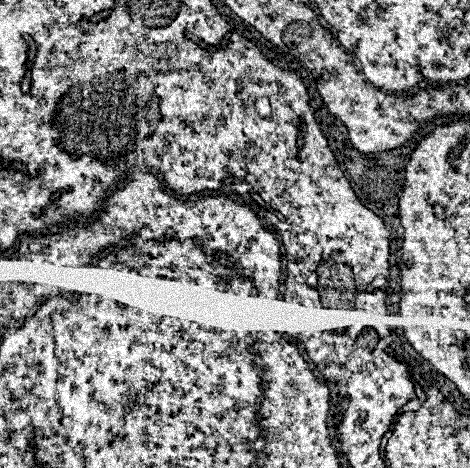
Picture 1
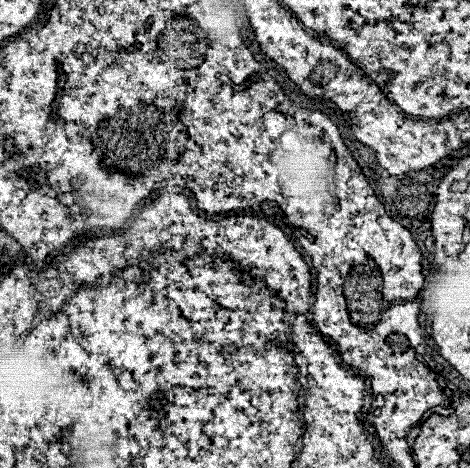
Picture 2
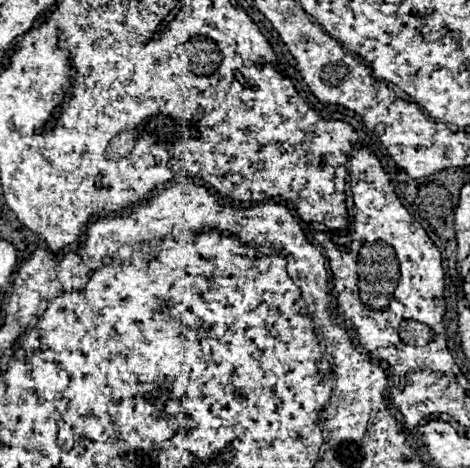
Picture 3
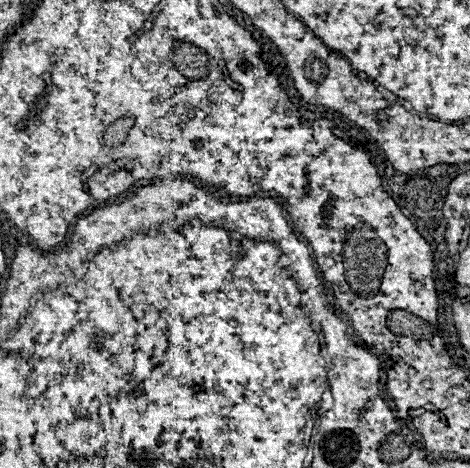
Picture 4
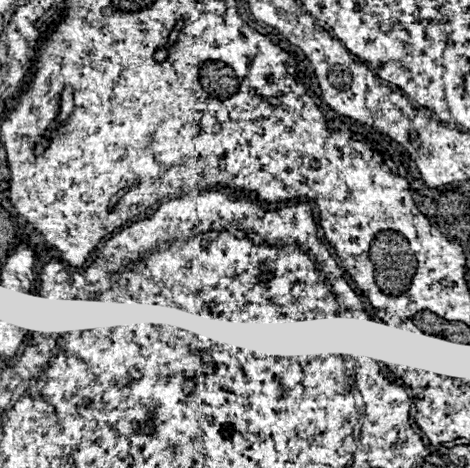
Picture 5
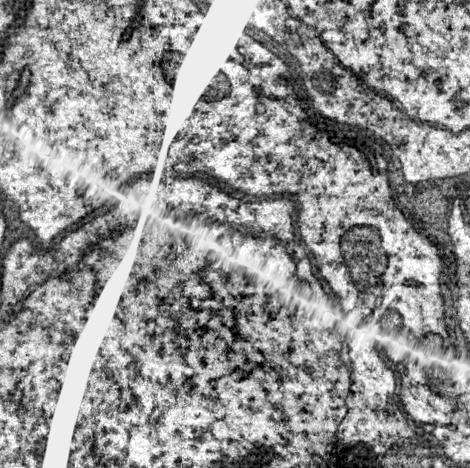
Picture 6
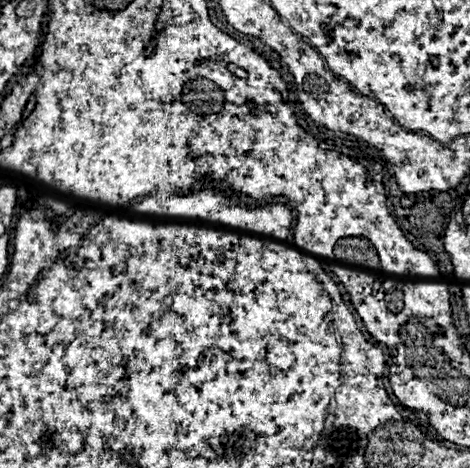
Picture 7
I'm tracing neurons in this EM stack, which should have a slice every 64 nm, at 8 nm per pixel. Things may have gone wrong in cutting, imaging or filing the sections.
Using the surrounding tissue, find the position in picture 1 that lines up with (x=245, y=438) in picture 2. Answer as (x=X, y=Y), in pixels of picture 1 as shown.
(x=217, y=441)

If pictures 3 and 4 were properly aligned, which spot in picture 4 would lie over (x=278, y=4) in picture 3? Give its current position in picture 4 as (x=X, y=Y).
(x=259, y=0)

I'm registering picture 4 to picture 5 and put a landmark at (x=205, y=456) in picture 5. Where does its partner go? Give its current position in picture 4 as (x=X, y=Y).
(x=176, y=416)

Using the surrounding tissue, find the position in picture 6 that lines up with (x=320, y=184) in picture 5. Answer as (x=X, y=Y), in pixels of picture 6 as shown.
(x=298, y=185)

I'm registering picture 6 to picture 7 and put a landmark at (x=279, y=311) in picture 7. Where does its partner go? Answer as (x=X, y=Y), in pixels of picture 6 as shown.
(x=289, y=332)

